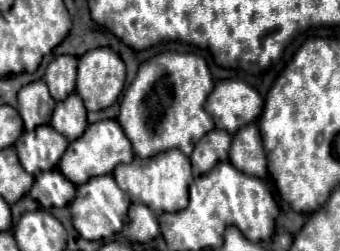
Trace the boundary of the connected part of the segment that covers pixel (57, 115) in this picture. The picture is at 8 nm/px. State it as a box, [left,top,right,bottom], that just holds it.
[50,92,88,142]

